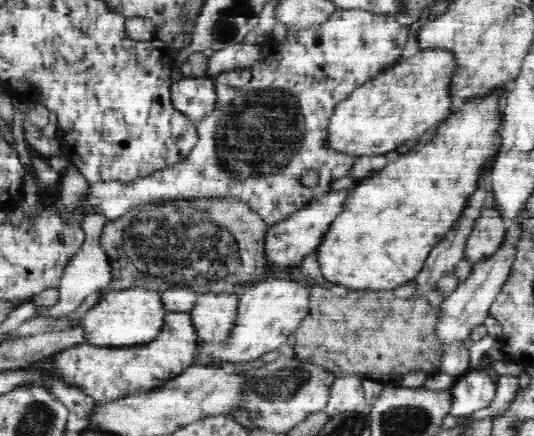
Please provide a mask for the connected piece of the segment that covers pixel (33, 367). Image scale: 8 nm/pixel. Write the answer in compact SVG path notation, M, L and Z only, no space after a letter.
M167 313L167 323L164 330L156 341L152 341L144 346L138 347L97 347L88 343L70 344L66 348L57 349L56 352L42 356L40 360L30 361L26 368L18 371L28 371L32 375L32 380L44 382L46 379L56 379L58 383L64 383L64 387L72 387L81 394L90 396L93 400L100 403L115 403L116 400L124 400L130 396L140 396L152 389L158 388L166 380L178 376L184 368L192 364L195 349L198 346L196 332L193 331L189 313Z

